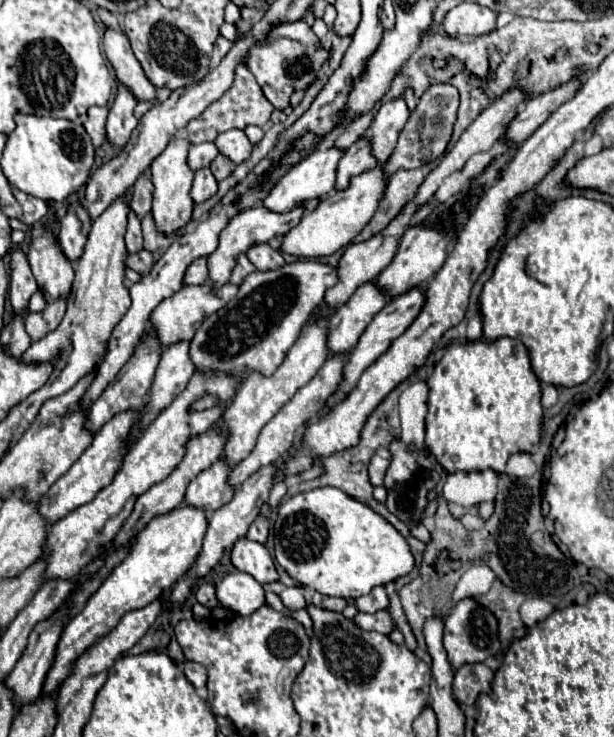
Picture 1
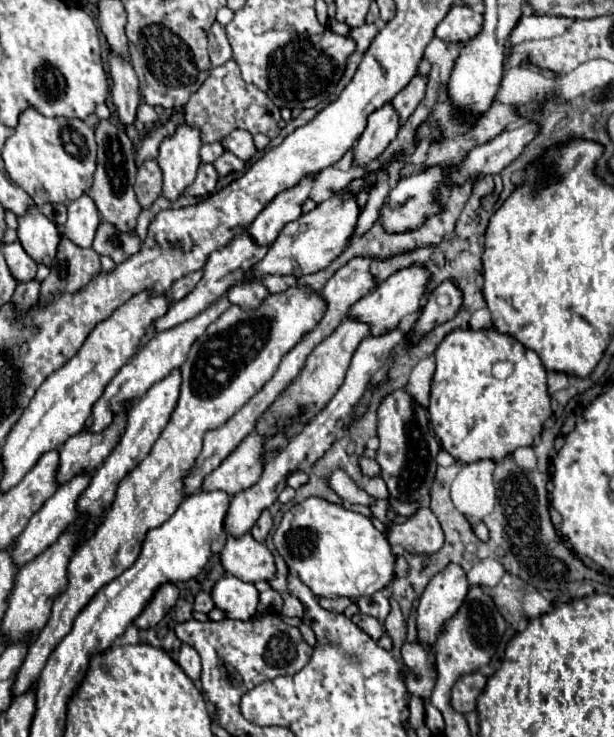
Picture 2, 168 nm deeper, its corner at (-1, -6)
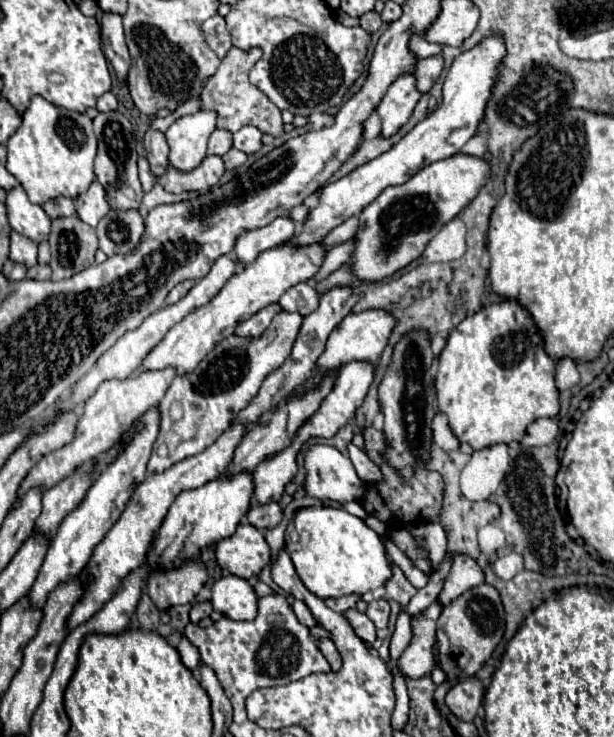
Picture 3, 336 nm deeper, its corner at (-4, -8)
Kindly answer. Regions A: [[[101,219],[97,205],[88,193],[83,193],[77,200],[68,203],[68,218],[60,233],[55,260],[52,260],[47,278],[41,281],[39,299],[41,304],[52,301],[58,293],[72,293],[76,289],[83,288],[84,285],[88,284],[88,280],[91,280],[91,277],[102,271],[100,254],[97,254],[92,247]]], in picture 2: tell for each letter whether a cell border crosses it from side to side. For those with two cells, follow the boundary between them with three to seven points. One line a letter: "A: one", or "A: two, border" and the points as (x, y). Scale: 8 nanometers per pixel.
A: two, border (61, 231), (81, 247), (91, 247)

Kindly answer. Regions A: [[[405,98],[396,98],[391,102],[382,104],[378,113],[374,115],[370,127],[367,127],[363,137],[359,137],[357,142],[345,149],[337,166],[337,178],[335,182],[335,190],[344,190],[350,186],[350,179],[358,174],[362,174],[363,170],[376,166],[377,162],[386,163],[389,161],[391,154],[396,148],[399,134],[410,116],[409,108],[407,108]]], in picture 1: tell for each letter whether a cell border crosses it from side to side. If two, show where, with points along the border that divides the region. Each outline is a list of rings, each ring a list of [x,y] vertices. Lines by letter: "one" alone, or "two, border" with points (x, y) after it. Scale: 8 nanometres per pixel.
A: two, border (364, 137), (371, 155), (377, 161)

